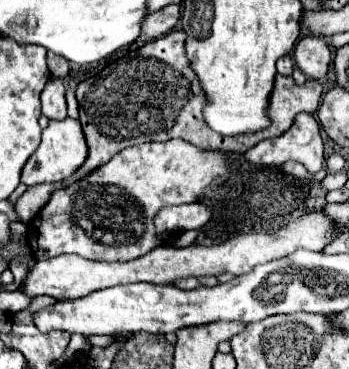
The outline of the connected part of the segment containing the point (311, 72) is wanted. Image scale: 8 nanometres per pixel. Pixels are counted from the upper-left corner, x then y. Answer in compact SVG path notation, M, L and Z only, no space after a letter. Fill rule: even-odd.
M306 35L294 47L294 61L308 79L322 79L330 65L330 49L322 37Z

